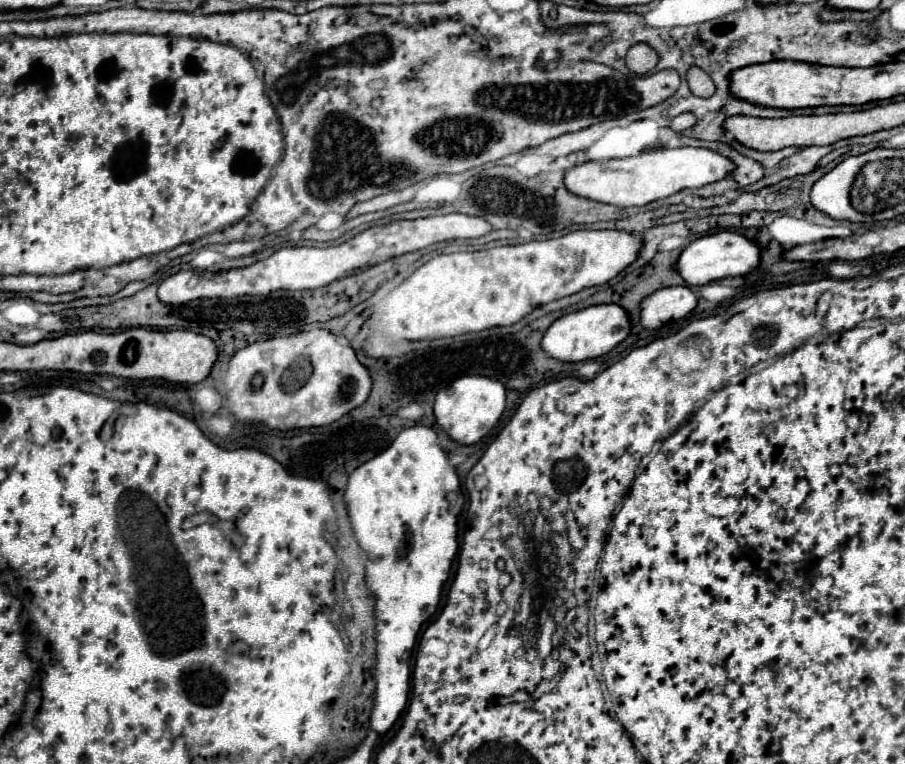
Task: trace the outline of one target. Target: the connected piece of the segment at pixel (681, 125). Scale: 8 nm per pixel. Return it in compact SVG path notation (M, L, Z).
M685 112L685 114L679 114L679 116L675 116L675 118L671 120L671 128L673 128L675 132L683 132L683 130L691 128L693 122L695 122L695 116L693 116L691 112Z

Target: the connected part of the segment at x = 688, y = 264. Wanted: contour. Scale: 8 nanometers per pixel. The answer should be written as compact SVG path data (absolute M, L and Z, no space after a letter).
M721 230L717 234L707 234L697 240L693 240L677 258L675 270L681 274L681 278L689 286L705 286L715 280L723 280L729 276L743 276L757 268L759 264L759 248L745 236L731 232L731 230Z

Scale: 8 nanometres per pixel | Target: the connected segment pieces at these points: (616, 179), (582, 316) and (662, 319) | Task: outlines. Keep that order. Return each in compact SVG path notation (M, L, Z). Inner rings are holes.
M659 148L647 150L633 158L615 158L585 162L565 174L569 192L613 206L647 206L649 202L673 196L687 188L701 188L727 178L735 170L735 162L709 148Z
M603 304L603 306L589 306L577 312L569 312L563 314L561 318L557 318L547 332L543 334L541 340L541 348L557 360L563 362L581 362L581 360L591 360L591 358L599 358L603 354L607 354L609 350L613 350L619 342L623 342L629 334L629 318L627 312L617 306L617 304Z
M687 286L661 288L641 302L639 322L647 330L657 330L669 320L687 316L697 306L697 296Z

